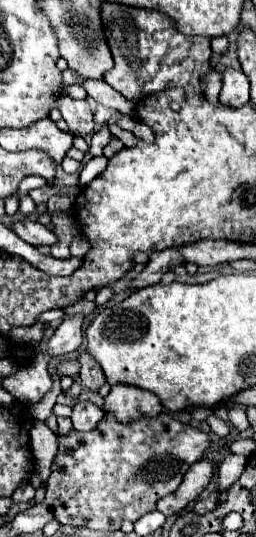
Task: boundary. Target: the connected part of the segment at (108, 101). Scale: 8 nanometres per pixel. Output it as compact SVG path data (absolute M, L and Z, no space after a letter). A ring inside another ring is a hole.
M66 68L62 72L62 78L64 78L64 84L68 84L68 86L72 86L72 84L82 86L88 92L88 96L92 96L96 102L100 102L104 106L110 106L110 108L114 108L120 114L134 116L134 102L126 100L122 94L118 94L104 80L86 80L86 78L74 74L74 70L70 70L70 68Z

